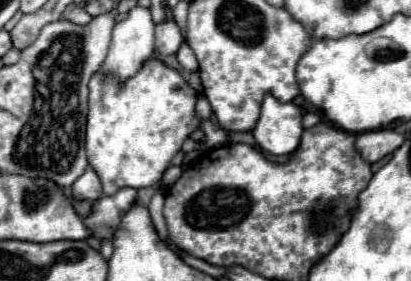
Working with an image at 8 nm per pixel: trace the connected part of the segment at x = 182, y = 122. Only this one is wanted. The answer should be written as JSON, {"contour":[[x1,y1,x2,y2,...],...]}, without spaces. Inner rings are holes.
{"contour":[[159,59,145,61,139,73,123,87,113,77,103,73,93,75,89,83,87,157,103,183,103,195,115,195,123,185,155,185,195,127,207,133,209,149,229,143,225,129,213,121,201,123,195,117,195,101,195,89]]}

